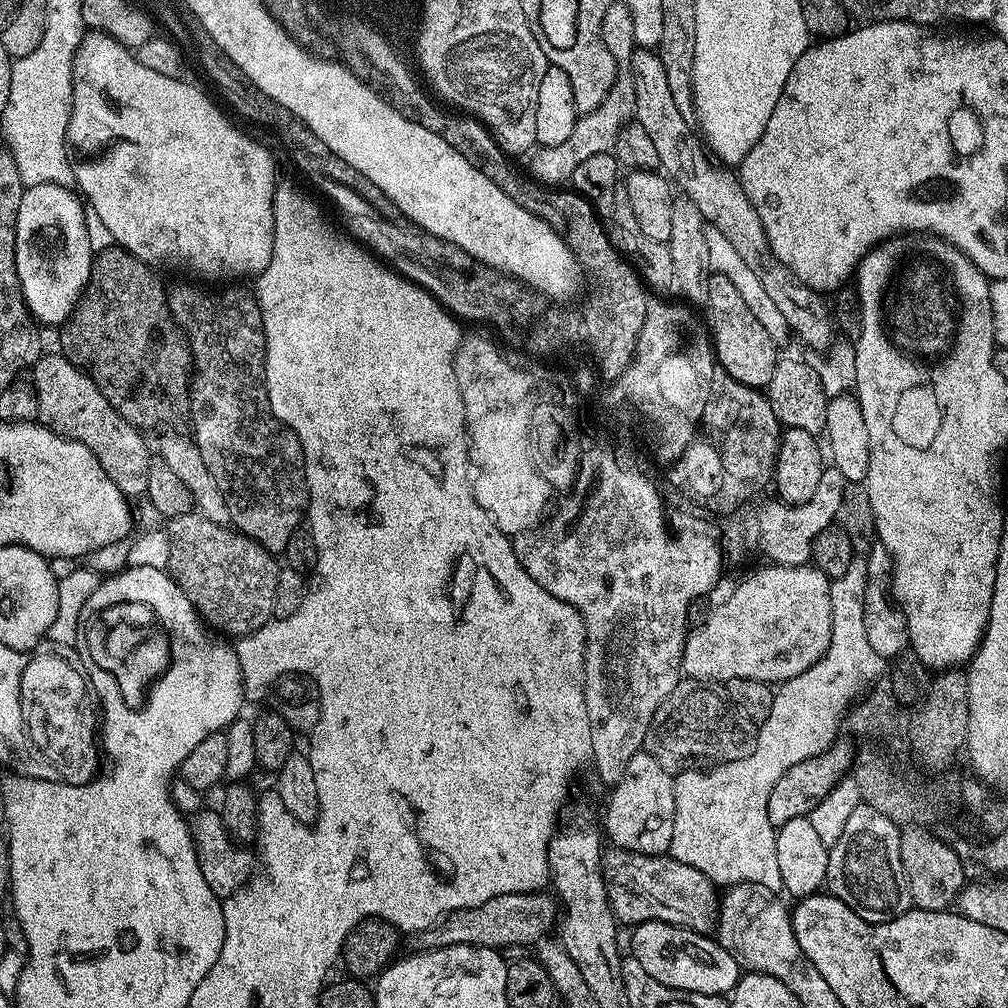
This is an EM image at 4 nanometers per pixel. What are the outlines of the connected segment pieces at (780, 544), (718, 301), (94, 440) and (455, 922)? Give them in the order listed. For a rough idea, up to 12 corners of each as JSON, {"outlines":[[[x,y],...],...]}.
{"outlines":[[[825,467],[805,504],[768,504],[756,520],[772,564],[807,565],[833,527],[846,481]],[[712,274],[710,339],[717,365],[767,389],[778,346],[738,286]],[[63,354],[30,369],[39,423],[143,497],[148,444]],[[543,891],[498,894],[415,933],[415,947],[535,945],[558,924]]]}

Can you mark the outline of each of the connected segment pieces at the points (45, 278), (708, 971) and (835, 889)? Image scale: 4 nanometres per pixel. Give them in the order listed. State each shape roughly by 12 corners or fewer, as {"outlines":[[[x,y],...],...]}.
{"outlines":[[[29,184],[16,269],[37,325],[63,325],[94,253],[81,199]],[[666,922],[631,932],[630,955],[676,993],[723,996],[740,963],[711,935]],[[855,804],[826,888],[881,924],[913,907],[901,827]]]}

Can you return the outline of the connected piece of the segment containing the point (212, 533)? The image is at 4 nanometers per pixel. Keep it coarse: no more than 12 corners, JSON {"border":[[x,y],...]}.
{"border":[[195,510],[166,571],[213,629],[273,619],[273,553]]}

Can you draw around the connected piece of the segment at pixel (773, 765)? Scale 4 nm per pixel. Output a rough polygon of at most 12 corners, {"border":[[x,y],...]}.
{"border":[[868,561],[830,583],[830,646],[775,689],[746,758],[675,773],[670,854],[780,892],[774,782],[837,743],[886,672]]}

